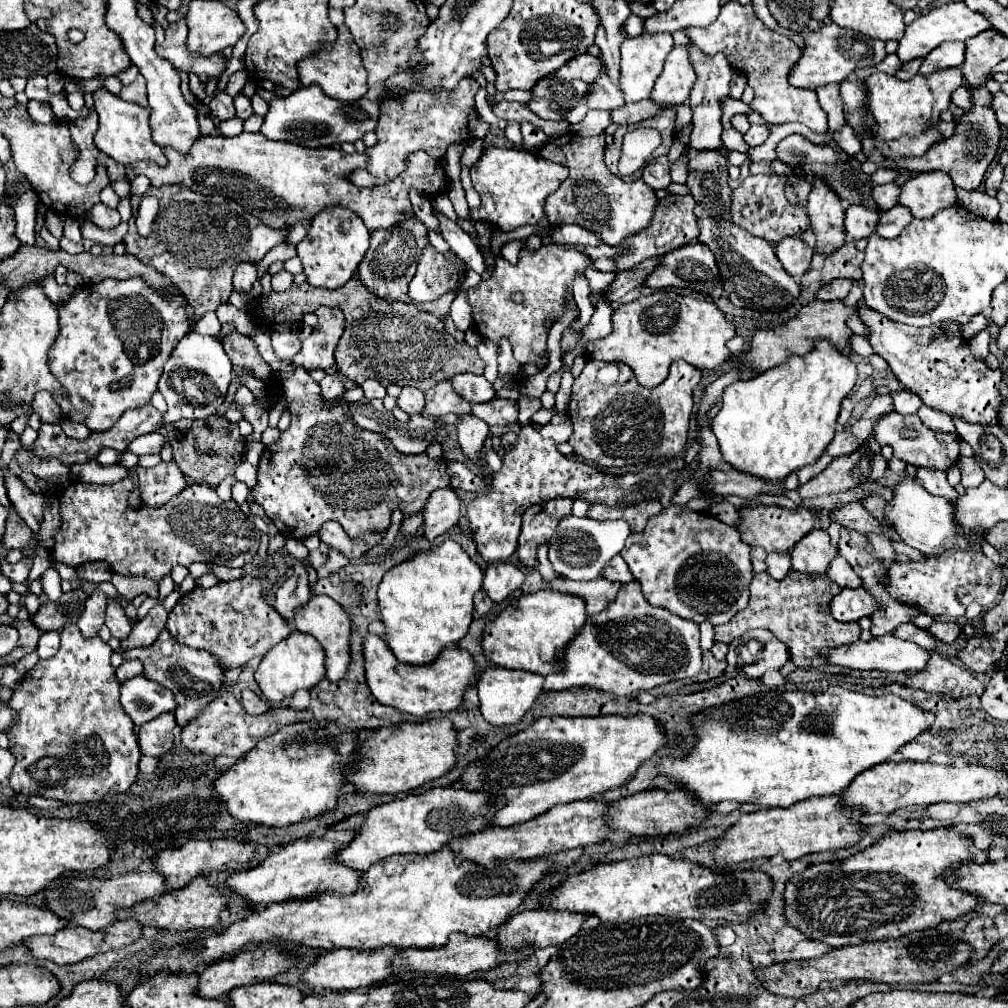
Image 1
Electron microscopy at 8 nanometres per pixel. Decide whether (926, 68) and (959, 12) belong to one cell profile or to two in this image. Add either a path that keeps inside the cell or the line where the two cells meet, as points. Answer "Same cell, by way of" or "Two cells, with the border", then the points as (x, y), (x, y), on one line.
Two cells, with the border (922, 59), (934, 51), (935, 48), (948, 41), (952, 43), (965, 43)

